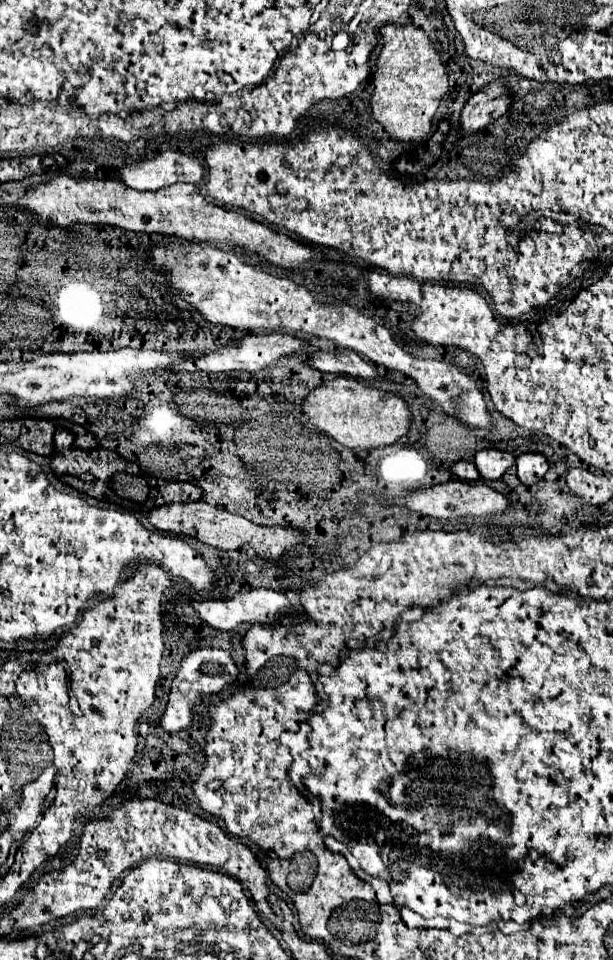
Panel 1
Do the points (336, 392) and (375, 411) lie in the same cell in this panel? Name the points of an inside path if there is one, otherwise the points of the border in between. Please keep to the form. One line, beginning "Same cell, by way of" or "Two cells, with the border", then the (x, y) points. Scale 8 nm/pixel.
Same cell, by way of (355, 400)

